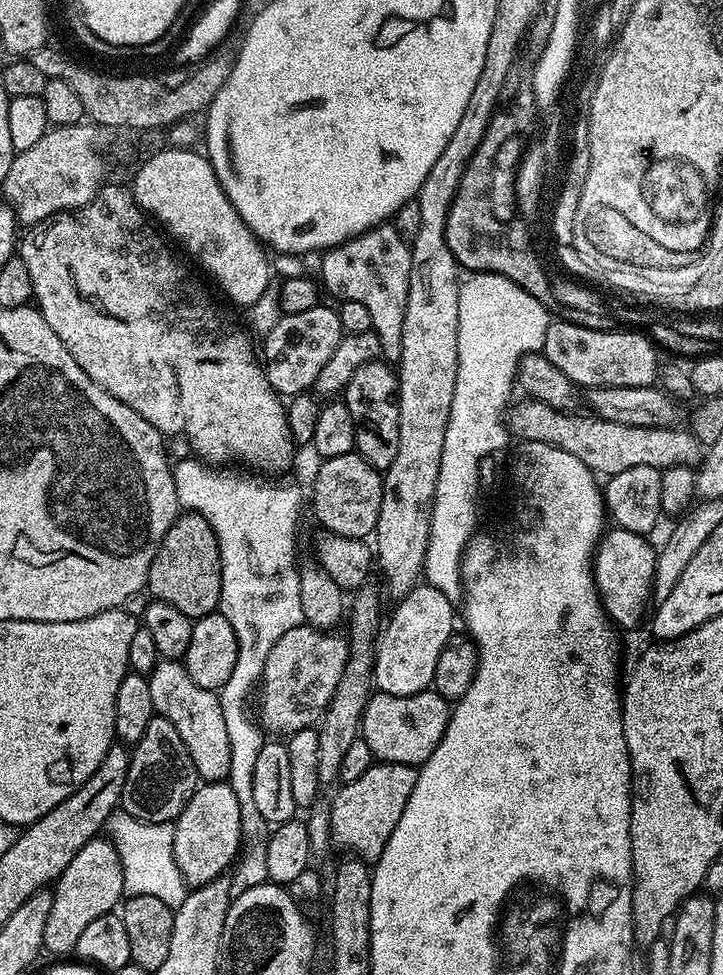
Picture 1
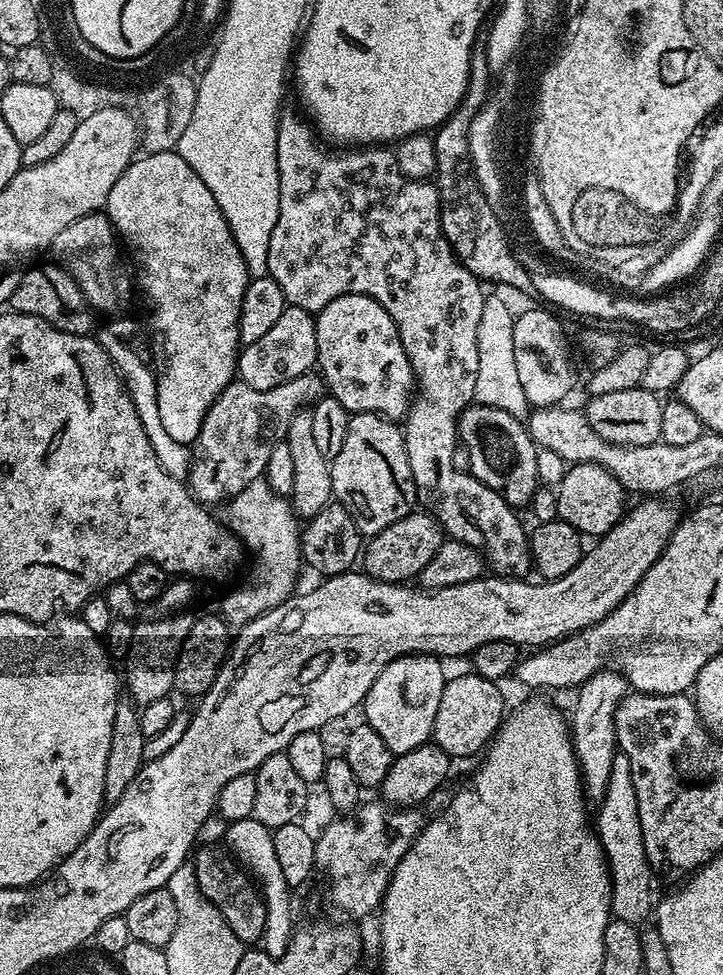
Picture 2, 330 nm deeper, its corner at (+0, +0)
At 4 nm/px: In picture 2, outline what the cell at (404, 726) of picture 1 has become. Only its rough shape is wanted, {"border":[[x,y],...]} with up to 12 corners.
{"border":[[445,679],[432,740],[483,753],[506,715],[501,685]]}

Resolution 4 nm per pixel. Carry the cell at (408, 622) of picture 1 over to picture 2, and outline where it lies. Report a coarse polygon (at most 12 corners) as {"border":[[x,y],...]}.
{"border":[[427,654],[386,666],[363,723],[393,757],[432,740],[446,673]]}

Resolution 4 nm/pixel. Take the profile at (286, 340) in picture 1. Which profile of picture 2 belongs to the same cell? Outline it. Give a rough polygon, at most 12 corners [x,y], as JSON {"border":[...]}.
{"border":[[286,306],[258,342],[238,376],[274,390],[313,371],[315,315]]}

